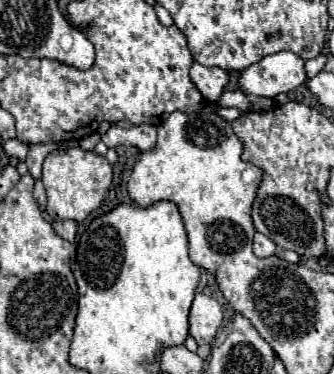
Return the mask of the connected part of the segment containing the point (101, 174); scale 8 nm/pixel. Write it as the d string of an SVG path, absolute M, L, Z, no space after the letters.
M78 146L62 148L46 156L44 170L42 170L42 182L46 186L46 196L48 196L46 212L50 220L70 218L70 220L82 222L104 200L112 184L112 166L108 164L104 156L98 156L96 152L86 152Z

